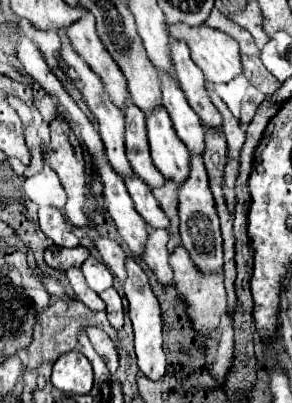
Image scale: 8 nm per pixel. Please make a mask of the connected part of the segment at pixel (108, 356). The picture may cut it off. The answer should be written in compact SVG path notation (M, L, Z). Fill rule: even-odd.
M86 328L86 334L94 346L94 350L102 356L102 360L106 362L108 370L114 374L118 370L118 352L114 342L110 340L110 336L106 332L102 332L100 328Z

